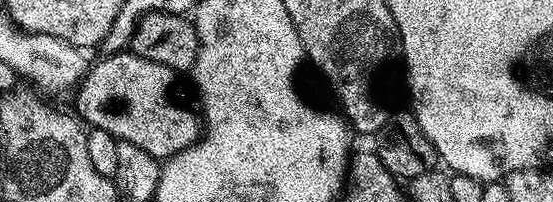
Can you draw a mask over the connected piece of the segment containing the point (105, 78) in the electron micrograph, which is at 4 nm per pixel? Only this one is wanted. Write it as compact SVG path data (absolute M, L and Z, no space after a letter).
M127 49L119 54L108 55L100 59L100 63L96 62L92 66L74 92L76 95L73 111L84 124L97 129L105 129L105 133L113 133L115 139L137 145L138 149L143 149L145 153L151 154L158 161L172 159L177 153L199 142L201 138L200 116L194 110L191 112L189 108L182 107L181 104L171 100L173 72L170 67L161 65L157 61L149 61Z

